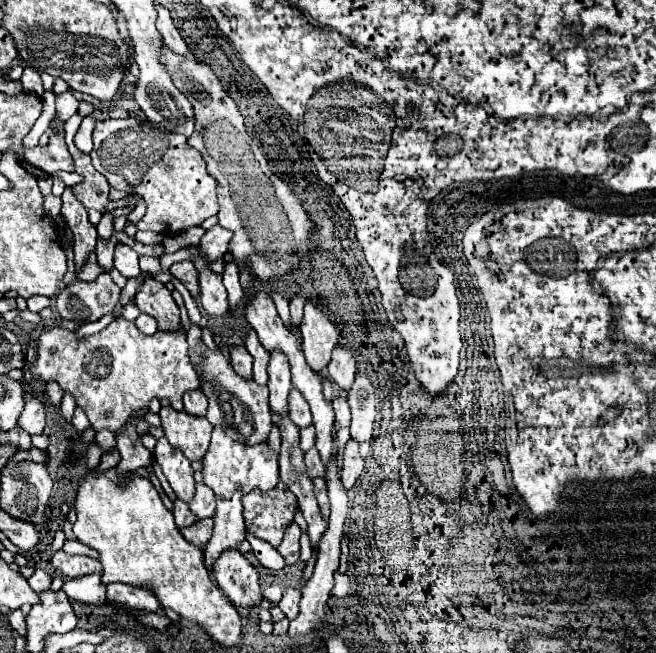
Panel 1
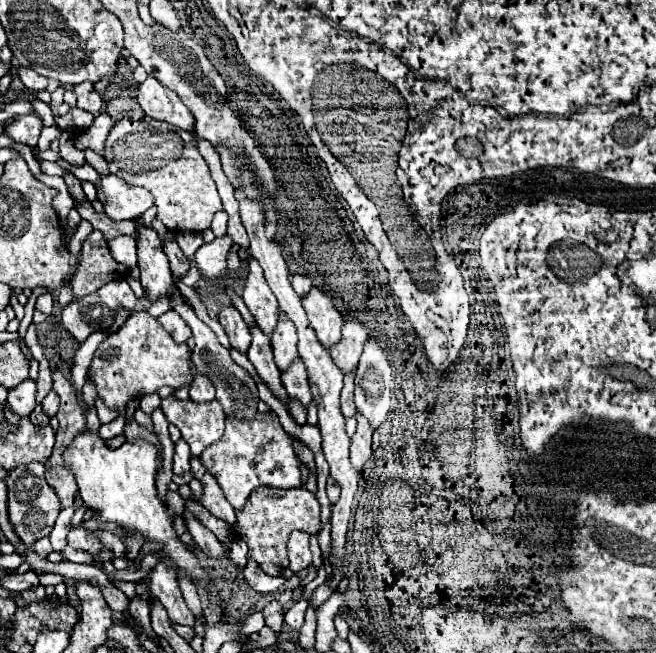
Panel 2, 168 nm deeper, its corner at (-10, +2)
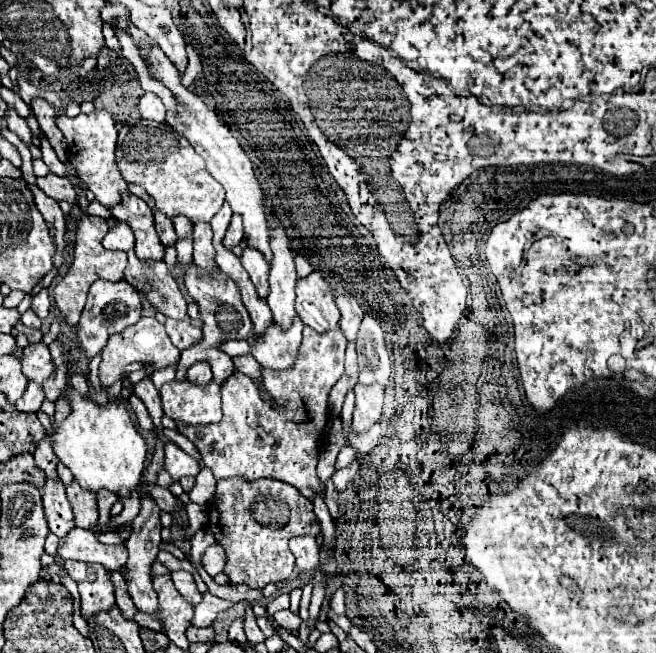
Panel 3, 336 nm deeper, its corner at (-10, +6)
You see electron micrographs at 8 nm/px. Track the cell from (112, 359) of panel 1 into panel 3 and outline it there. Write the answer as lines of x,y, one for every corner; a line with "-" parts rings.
142,316
140,322
128,326
124,332
108,338
108,344
102,350
102,362
100,362
100,382
102,386
110,388
114,382
120,380
124,368
132,362
142,362
144,366
154,366
154,370
162,370
168,366
176,366
180,362
180,350
172,346
164,324
160,324
156,318

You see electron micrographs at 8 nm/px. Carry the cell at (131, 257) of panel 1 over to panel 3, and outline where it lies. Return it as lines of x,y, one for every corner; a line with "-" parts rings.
118,222
118,224
116,224
114,228
110,228
110,232
104,236
102,244
104,244
106,250
130,252
130,250
134,250
134,234
132,234
132,230
130,230
126,224

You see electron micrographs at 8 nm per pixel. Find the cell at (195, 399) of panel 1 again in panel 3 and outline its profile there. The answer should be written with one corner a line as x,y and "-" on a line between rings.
196,362
190,370
188,370
188,380
196,382
196,386
206,386
208,382
212,382
212,370
208,362

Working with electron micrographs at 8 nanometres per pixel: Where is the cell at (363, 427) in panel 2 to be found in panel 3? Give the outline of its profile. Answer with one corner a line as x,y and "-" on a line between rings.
354,386
356,406
354,406
354,420
352,430
354,434
366,434
374,424
378,424
384,408
384,390
382,386

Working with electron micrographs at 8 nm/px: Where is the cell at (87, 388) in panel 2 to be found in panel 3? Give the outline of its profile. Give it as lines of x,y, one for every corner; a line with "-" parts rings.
96,280
90,286
88,300
86,300
84,310
82,310
80,322
76,326
72,326
72,332
76,334
84,354
88,358
94,358
104,348
108,336
118,334
126,326
136,324
140,320
140,312
142,312
142,298
140,298
140,294
136,290
132,290
132,286
128,286
128,282
124,282
124,280
120,280
120,282

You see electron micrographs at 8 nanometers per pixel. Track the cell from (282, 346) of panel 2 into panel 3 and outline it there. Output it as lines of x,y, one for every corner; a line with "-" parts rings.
276,218
268,220
272,234
272,252
274,260
270,266
270,294
266,298
274,322
280,328
288,328
296,318
294,310
294,286
296,286
296,268
294,256
288,246
288,236

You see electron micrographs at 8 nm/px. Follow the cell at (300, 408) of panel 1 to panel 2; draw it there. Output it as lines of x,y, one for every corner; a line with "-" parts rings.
300,356
280,374
282,386
286,388
286,392
290,396
294,396
296,400
300,400
304,406
308,406
312,402
312,392
308,386
308,374
306,374
306,366
302,364

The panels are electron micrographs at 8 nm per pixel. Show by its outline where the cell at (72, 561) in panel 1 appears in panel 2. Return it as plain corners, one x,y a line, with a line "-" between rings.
84,526
72,528
70,534
68,534
68,544
70,544
72,548
90,552
90,554
96,558
98,566
102,566
102,562
100,562
100,558
98,558
98,552
100,552
102,542
100,542
100,536
98,536
96,532
88,532
88,530
84,530

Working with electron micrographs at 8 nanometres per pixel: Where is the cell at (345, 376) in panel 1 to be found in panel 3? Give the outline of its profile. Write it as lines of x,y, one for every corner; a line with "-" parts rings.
338,294
336,296
336,306
338,306
340,314
342,314
340,330
344,332
348,342
356,342
358,328
360,328
360,322
364,318
364,312
362,312
360,304
352,296
348,296
348,294

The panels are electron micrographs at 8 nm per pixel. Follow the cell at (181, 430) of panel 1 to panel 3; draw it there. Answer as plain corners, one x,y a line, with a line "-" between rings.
188,380
168,382
160,390
164,414
172,420
180,420
188,426
220,422
220,386
210,382
206,388

